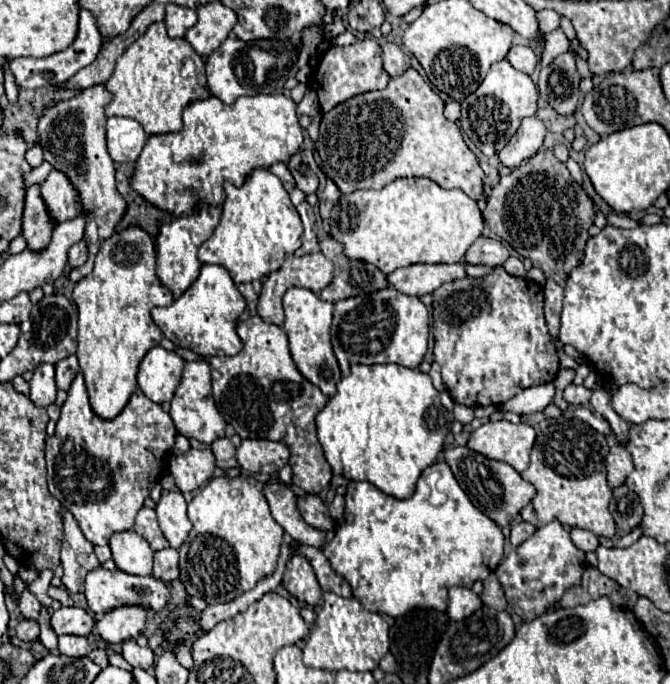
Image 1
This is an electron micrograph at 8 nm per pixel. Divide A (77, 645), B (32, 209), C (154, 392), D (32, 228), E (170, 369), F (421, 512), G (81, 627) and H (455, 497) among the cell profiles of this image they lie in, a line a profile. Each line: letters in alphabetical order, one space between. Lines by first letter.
A
B D
C E
F H
G

